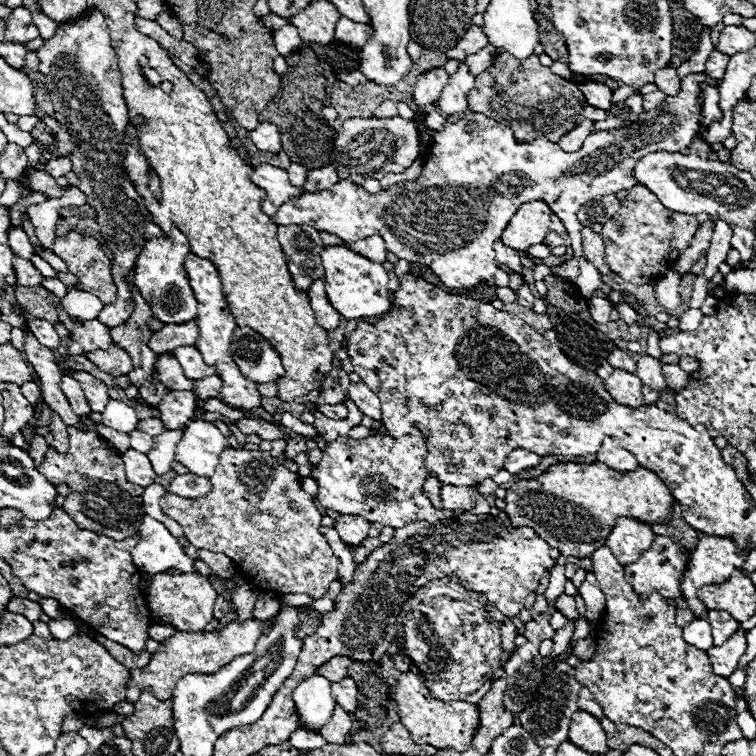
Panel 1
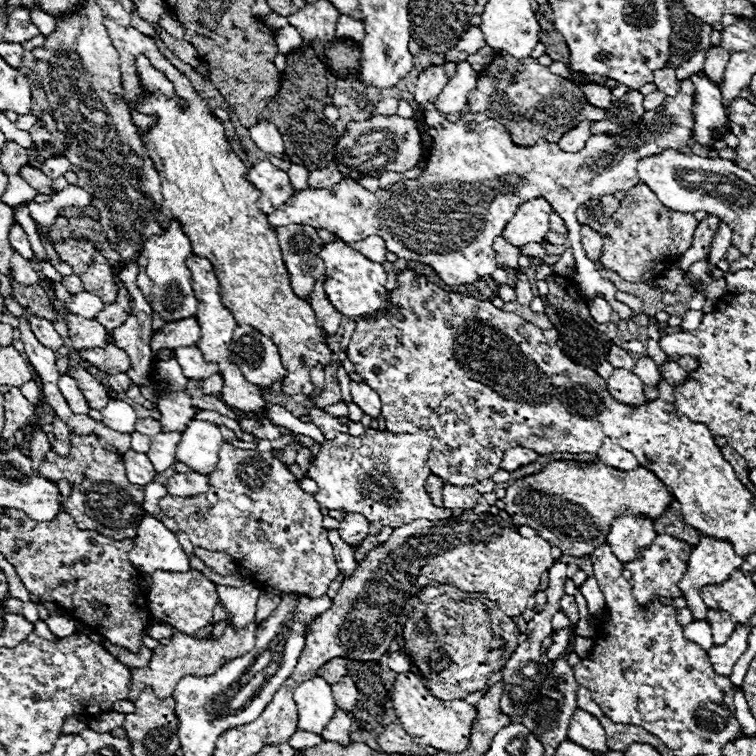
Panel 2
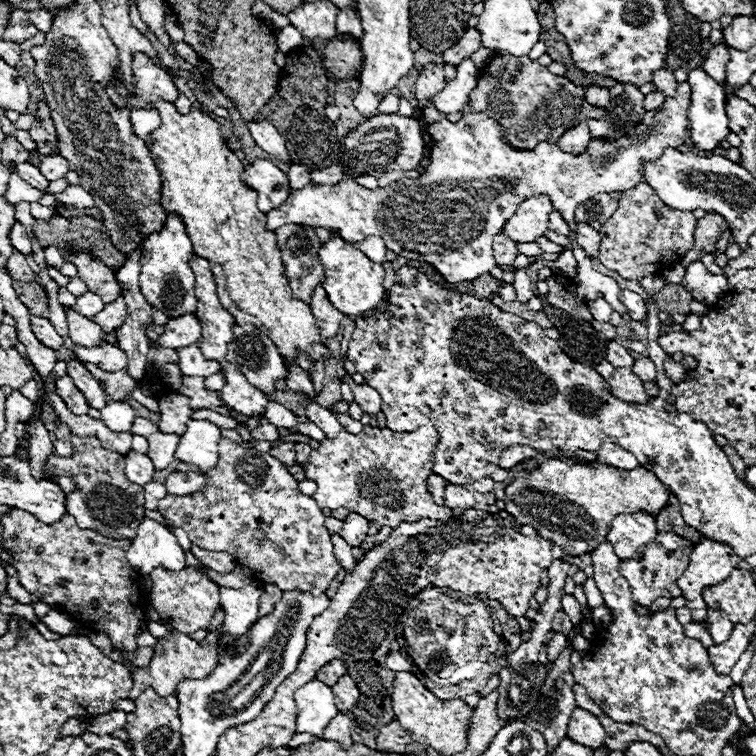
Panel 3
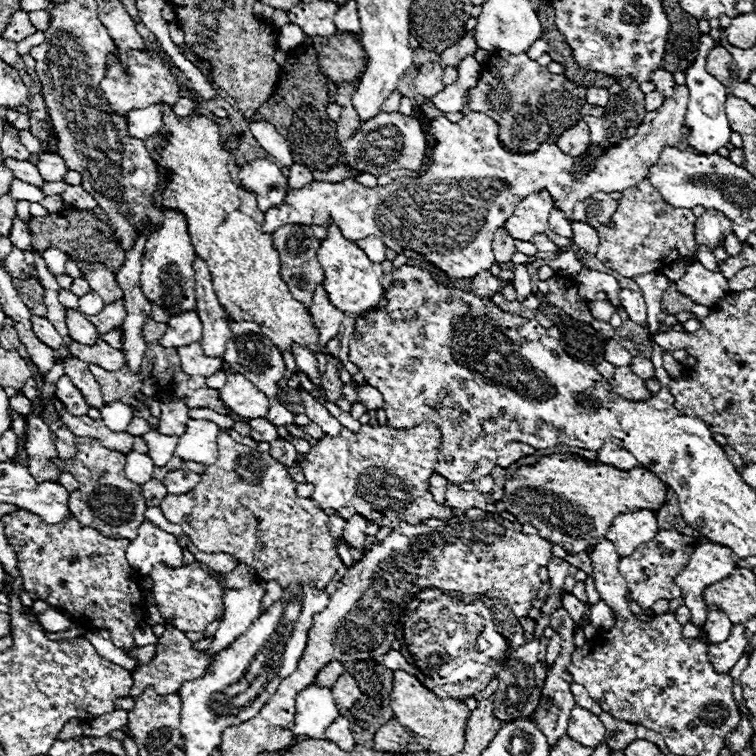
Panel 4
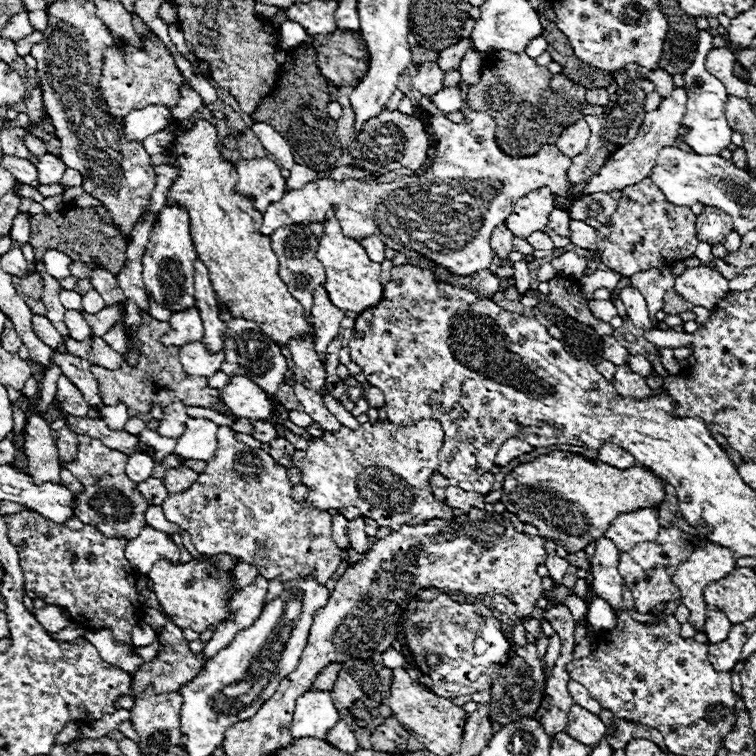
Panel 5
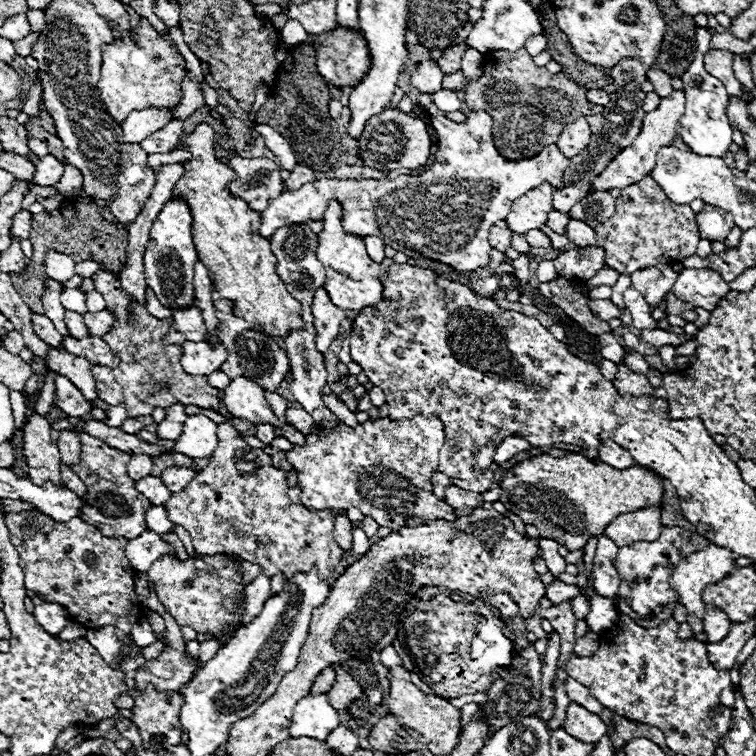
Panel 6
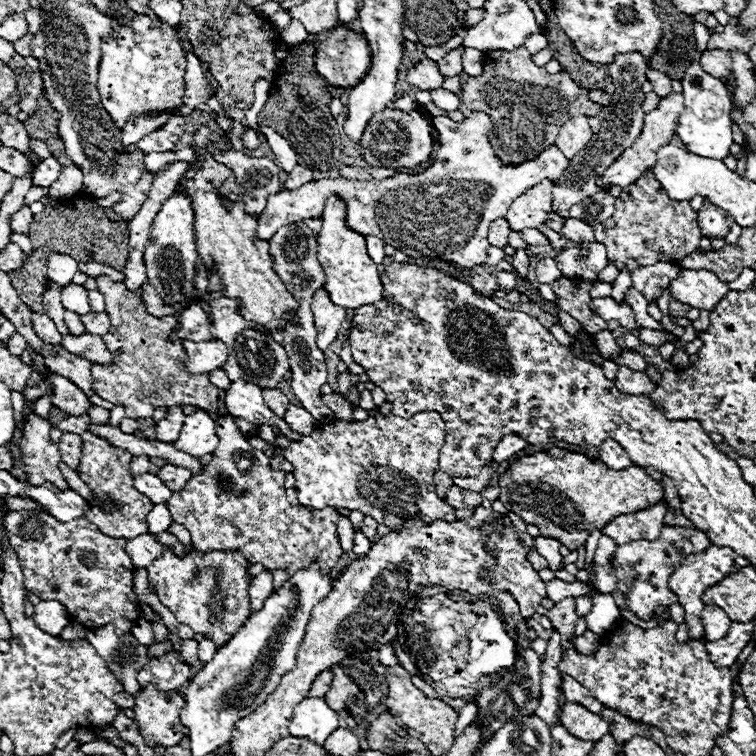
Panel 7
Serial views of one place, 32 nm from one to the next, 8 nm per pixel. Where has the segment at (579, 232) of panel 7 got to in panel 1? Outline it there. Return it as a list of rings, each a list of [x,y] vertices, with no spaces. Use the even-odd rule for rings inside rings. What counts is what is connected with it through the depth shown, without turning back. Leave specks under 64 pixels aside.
[[[588,226],[582,228],[582,246],[584,256],[588,262],[592,262],[602,274],[610,274],[610,268],[604,264],[604,240],[602,234],[590,230]]]

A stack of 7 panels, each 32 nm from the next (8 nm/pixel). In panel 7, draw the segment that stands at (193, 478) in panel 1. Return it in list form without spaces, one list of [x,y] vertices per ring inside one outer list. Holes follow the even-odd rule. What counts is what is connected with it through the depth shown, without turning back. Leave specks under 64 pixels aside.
[[[166,464],[166,466],[160,468],[158,478],[160,478],[172,492],[176,492],[176,488],[182,488],[182,486],[192,478],[192,472],[188,472],[186,468],[174,466],[174,464]]]

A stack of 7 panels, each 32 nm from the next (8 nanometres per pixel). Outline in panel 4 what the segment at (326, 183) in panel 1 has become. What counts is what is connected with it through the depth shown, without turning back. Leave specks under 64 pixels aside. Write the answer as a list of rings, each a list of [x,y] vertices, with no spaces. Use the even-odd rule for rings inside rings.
[[[332,166],[326,172],[314,172],[314,180],[328,180],[328,182],[342,182],[346,178],[358,178],[362,176],[362,172],[352,170],[348,166]]]

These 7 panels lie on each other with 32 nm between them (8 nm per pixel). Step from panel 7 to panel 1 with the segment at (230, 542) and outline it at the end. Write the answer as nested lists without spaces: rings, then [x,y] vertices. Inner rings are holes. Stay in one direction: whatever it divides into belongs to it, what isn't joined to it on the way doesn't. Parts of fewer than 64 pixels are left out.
[[[226,448],[220,454],[220,464],[210,482],[210,494],[200,498],[176,498],[174,494],[160,498],[162,512],[182,526],[192,546],[222,552],[232,558],[238,570],[248,576],[248,584],[258,590],[276,590],[278,594],[308,594],[312,598],[320,598],[328,592],[330,582],[338,578],[338,558],[334,556],[326,536],[320,532],[322,514],[314,498],[300,488],[300,480],[294,472],[278,464],[270,452]]]

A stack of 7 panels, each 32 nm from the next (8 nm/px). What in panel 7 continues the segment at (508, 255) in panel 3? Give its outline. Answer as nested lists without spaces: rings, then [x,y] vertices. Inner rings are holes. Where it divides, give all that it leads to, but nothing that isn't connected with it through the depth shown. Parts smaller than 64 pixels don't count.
[[[498,218],[492,222],[490,226],[490,234],[488,234],[488,242],[492,246],[498,246],[498,248],[504,248],[508,244],[508,232],[510,232],[510,226],[506,222],[506,218]]]

